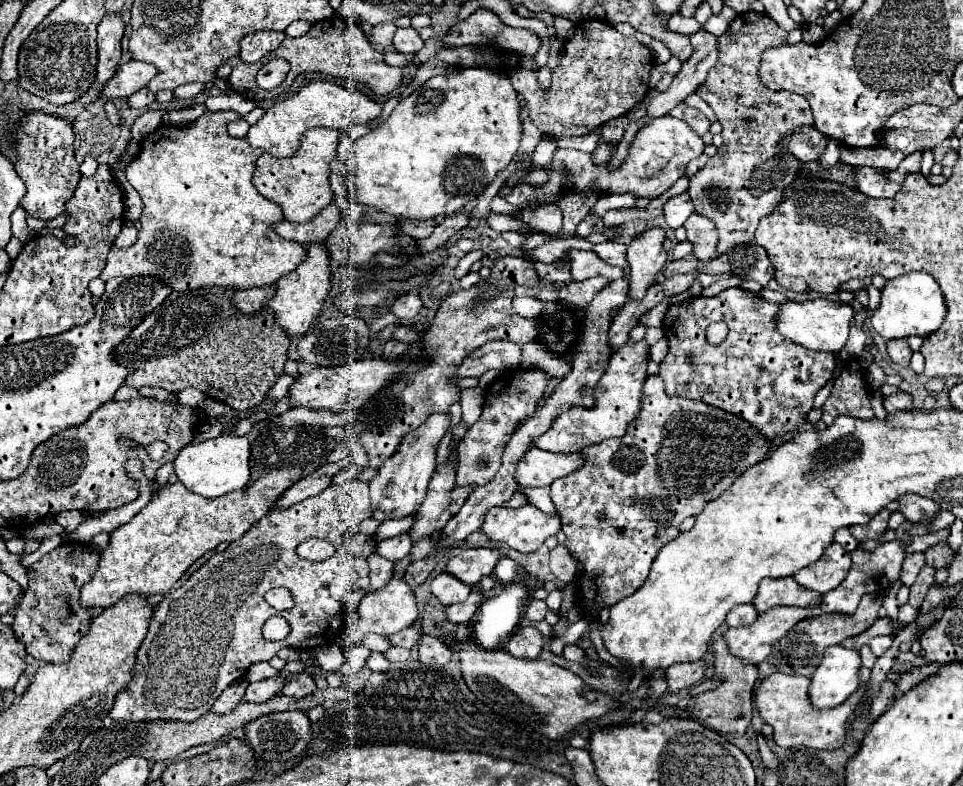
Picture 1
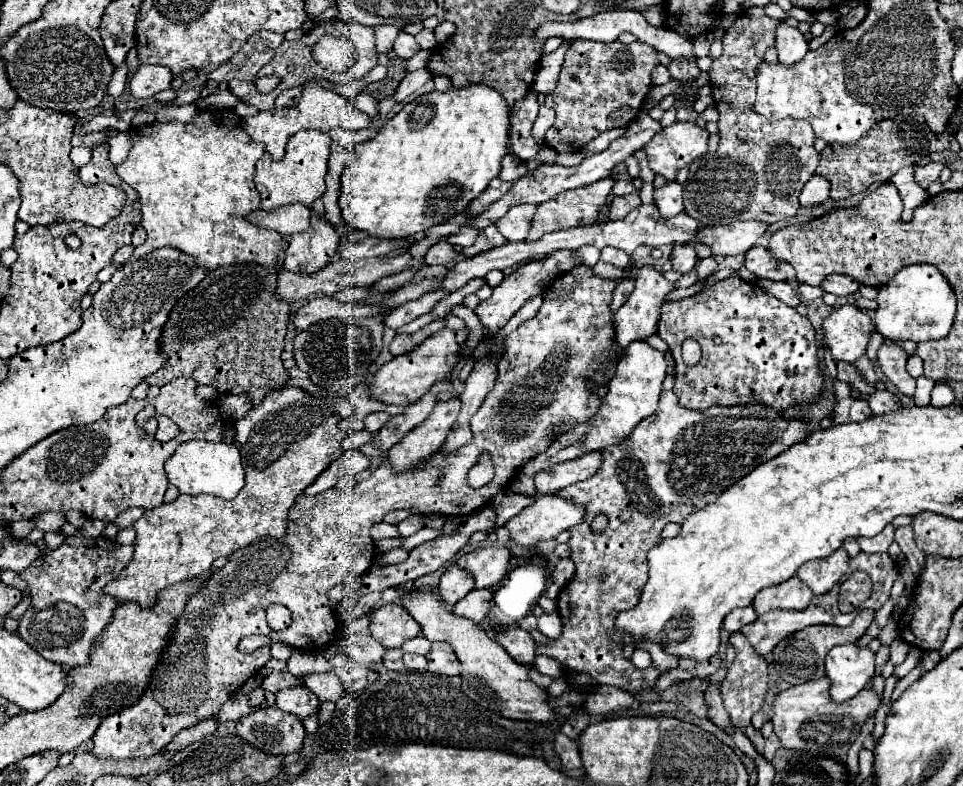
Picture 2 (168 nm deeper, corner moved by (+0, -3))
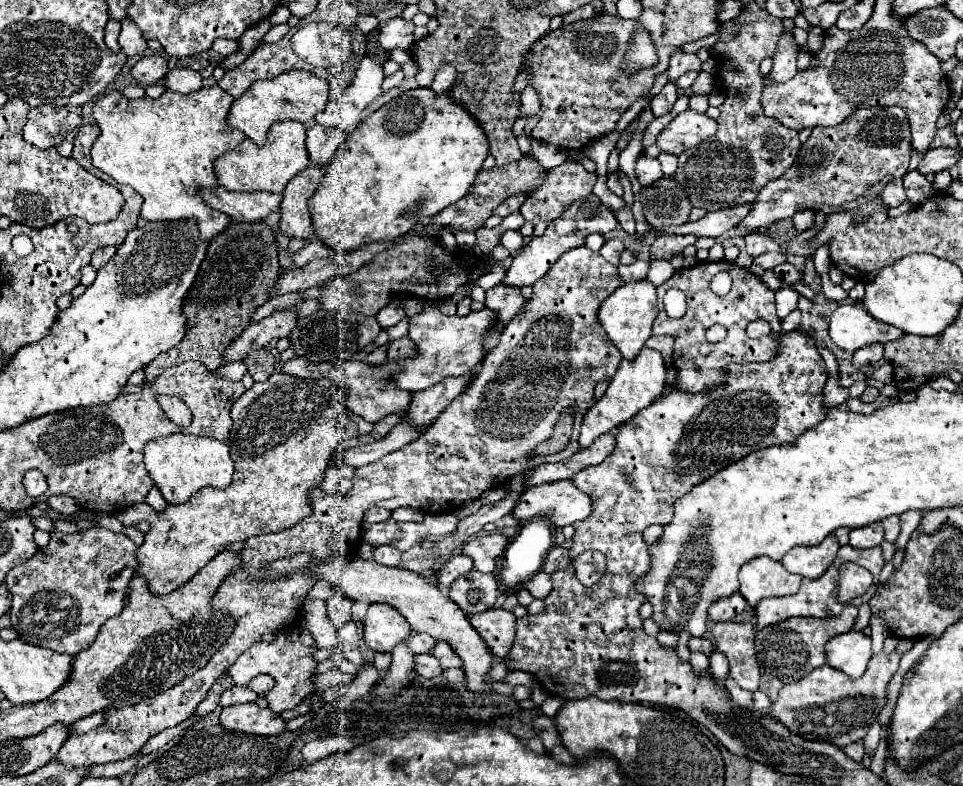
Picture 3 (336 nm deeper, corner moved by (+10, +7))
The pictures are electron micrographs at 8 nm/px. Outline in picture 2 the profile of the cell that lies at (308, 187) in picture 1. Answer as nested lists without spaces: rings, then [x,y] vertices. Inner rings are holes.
[[[302,130],[288,140],[286,154],[280,162],[272,160],[272,156],[266,152],[256,162],[256,176],[254,176],[256,190],[260,192],[260,208],[270,212],[276,210],[278,206],[296,204],[296,202],[310,206],[316,198],[320,198],[326,190],[324,176],[326,176],[326,164],[330,154],[330,142],[332,138],[324,132]]]

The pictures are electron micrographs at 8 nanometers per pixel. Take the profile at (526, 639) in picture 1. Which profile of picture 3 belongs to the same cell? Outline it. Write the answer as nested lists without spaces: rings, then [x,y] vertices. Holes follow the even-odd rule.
[[[490,608],[486,612],[470,616],[470,622],[486,640],[494,656],[498,658],[508,656],[516,638],[516,616],[512,612],[502,608]]]

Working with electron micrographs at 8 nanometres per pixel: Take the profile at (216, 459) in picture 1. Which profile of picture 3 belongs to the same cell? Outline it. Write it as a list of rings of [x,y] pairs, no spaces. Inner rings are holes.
[[[182,432],[148,442],[144,448],[144,464],[154,484],[160,488],[166,502],[170,504],[186,502],[202,486],[228,488],[234,472],[228,444],[214,438],[202,438],[202,436],[182,434]]]

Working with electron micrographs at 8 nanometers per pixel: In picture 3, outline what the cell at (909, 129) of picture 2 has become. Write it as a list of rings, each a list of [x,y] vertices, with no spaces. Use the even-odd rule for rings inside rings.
[[[898,106],[860,108],[838,126],[814,128],[810,138],[800,146],[796,164],[778,180],[768,184],[752,202],[752,208],[740,224],[734,226],[738,234],[756,232],[774,220],[788,218],[800,208],[820,210],[822,206],[842,206],[866,192],[868,186],[880,182],[884,176],[904,176],[912,154],[912,128],[906,112]]]

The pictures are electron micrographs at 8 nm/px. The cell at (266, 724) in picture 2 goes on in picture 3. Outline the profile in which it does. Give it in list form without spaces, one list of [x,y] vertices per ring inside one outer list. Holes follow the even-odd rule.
[[[256,702],[222,708],[220,724],[228,730],[256,736],[280,736],[286,730],[286,722],[282,716],[274,714],[270,708],[258,708]]]

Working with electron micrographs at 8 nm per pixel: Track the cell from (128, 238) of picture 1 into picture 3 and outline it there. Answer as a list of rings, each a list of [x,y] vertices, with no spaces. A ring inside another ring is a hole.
[[[106,246],[106,248],[100,248],[94,256],[92,256],[92,266],[94,268],[102,268],[106,262],[110,262],[110,258],[116,254],[116,248],[114,246]]]

